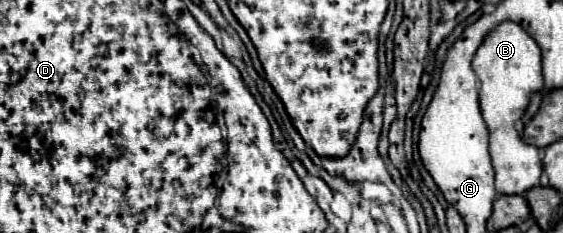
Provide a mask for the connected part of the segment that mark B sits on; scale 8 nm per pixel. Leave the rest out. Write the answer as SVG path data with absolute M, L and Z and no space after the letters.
M502 22L478 48L472 68L480 78L480 110L490 130L490 156L496 172L496 192L524 194L540 184L542 174L538 148L522 142L516 130L516 124L530 102L530 94L542 88L540 48L516 22Z

